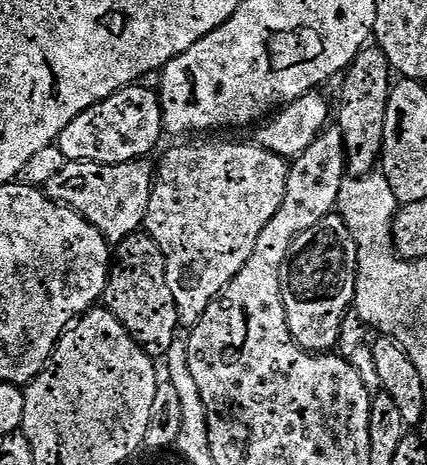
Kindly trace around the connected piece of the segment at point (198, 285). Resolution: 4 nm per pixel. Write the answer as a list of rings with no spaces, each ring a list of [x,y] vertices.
[[[176,145],[160,161],[154,173],[149,211],[143,228],[158,243],[166,259],[166,283],[174,295],[181,326],[191,327],[202,319],[206,307],[246,267],[246,259],[254,255],[254,243],[262,235],[262,227],[274,219],[286,195],[289,162],[260,145]]]

